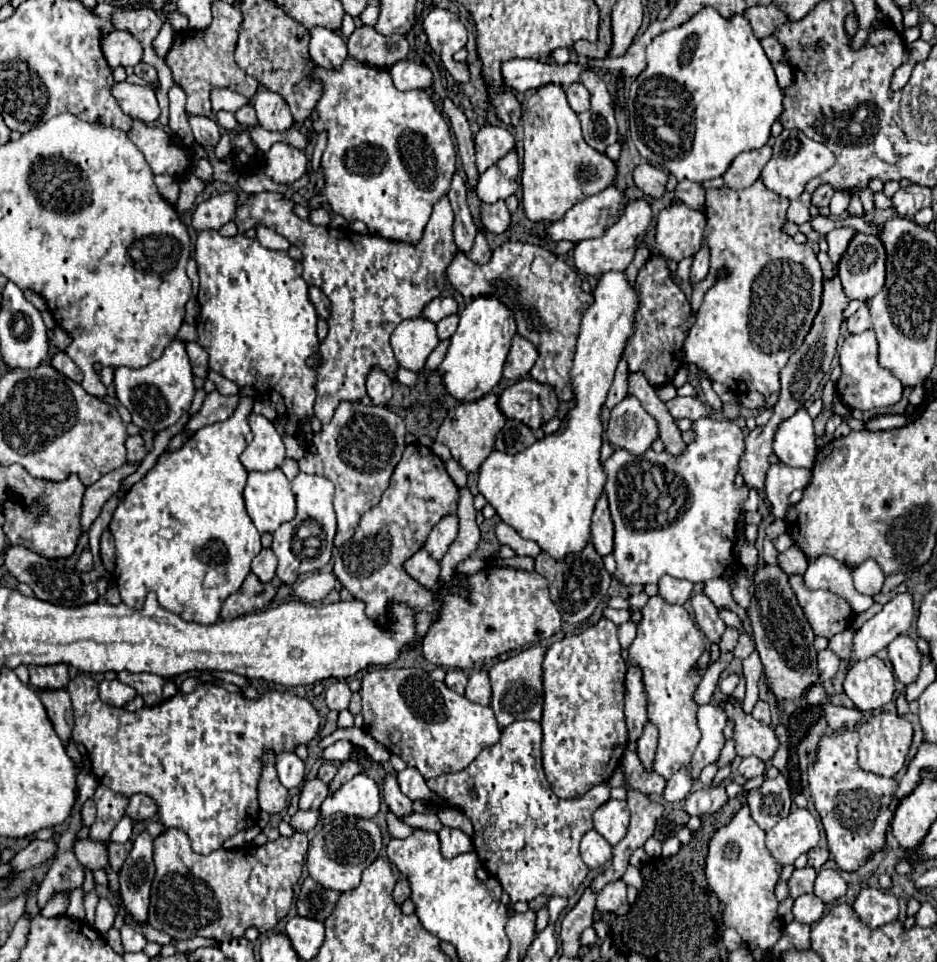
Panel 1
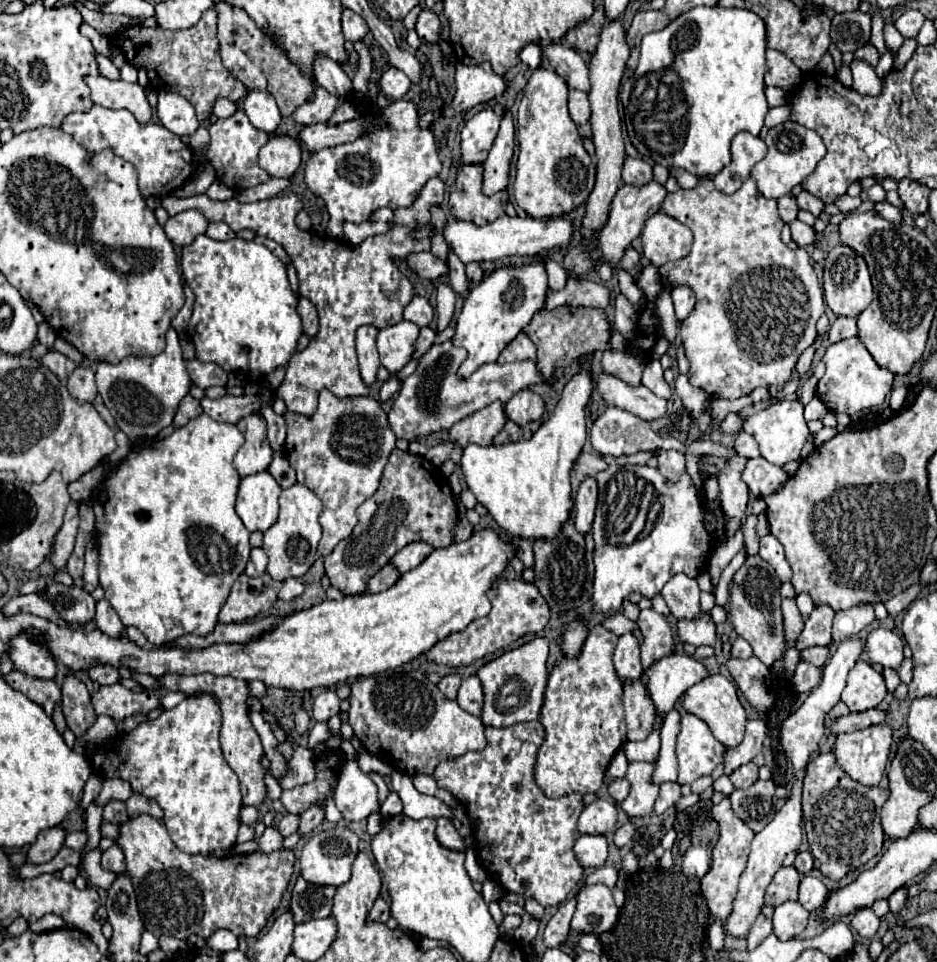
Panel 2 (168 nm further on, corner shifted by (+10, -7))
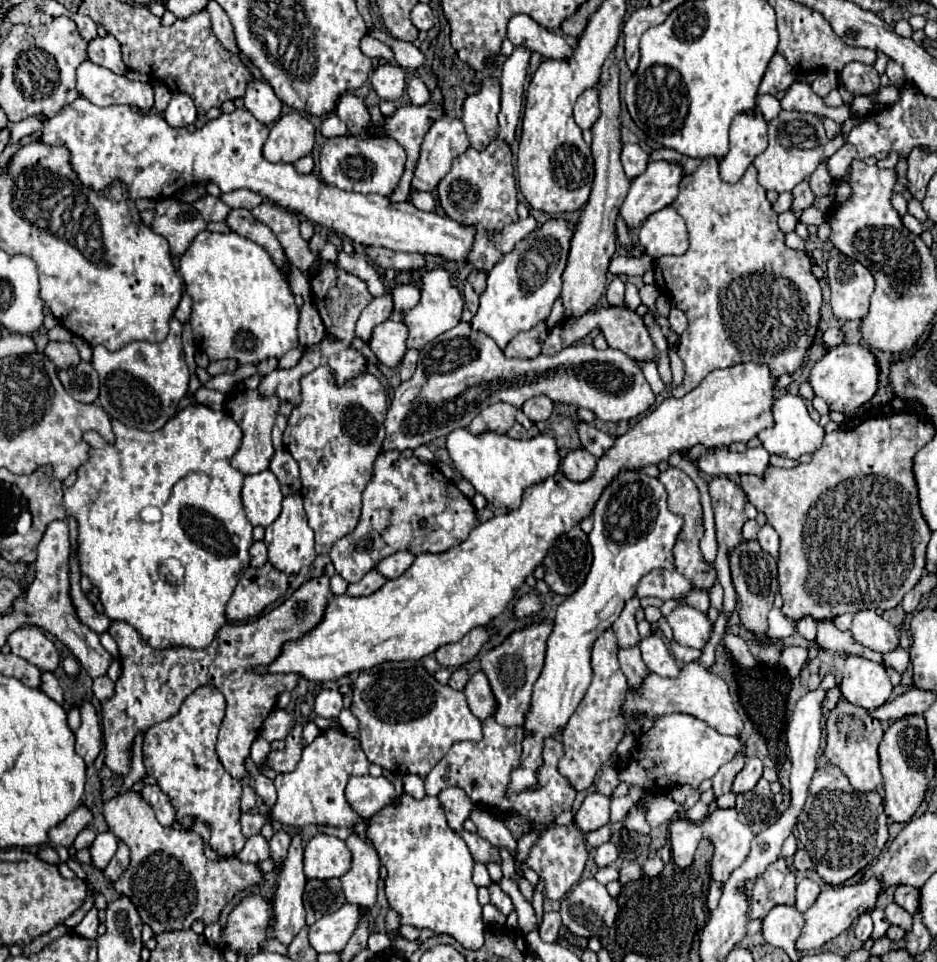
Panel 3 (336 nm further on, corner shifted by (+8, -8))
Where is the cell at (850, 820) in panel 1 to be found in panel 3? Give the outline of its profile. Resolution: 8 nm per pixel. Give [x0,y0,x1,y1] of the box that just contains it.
[796,762,888,886]

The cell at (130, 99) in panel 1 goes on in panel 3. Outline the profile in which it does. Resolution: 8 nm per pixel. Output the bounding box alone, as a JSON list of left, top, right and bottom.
[76,60,154,112]

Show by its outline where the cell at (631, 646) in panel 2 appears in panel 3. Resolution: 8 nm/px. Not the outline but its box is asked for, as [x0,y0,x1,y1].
[612,596,640,648]

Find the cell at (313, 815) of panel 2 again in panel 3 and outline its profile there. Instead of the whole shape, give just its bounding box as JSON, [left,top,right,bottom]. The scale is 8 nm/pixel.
[272,832,306,946]

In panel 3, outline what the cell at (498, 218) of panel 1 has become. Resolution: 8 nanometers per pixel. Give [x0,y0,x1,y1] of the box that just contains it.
[438,140,518,264]

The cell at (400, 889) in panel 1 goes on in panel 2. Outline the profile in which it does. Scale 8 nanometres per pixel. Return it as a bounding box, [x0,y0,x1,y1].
[368,897,390,923]

